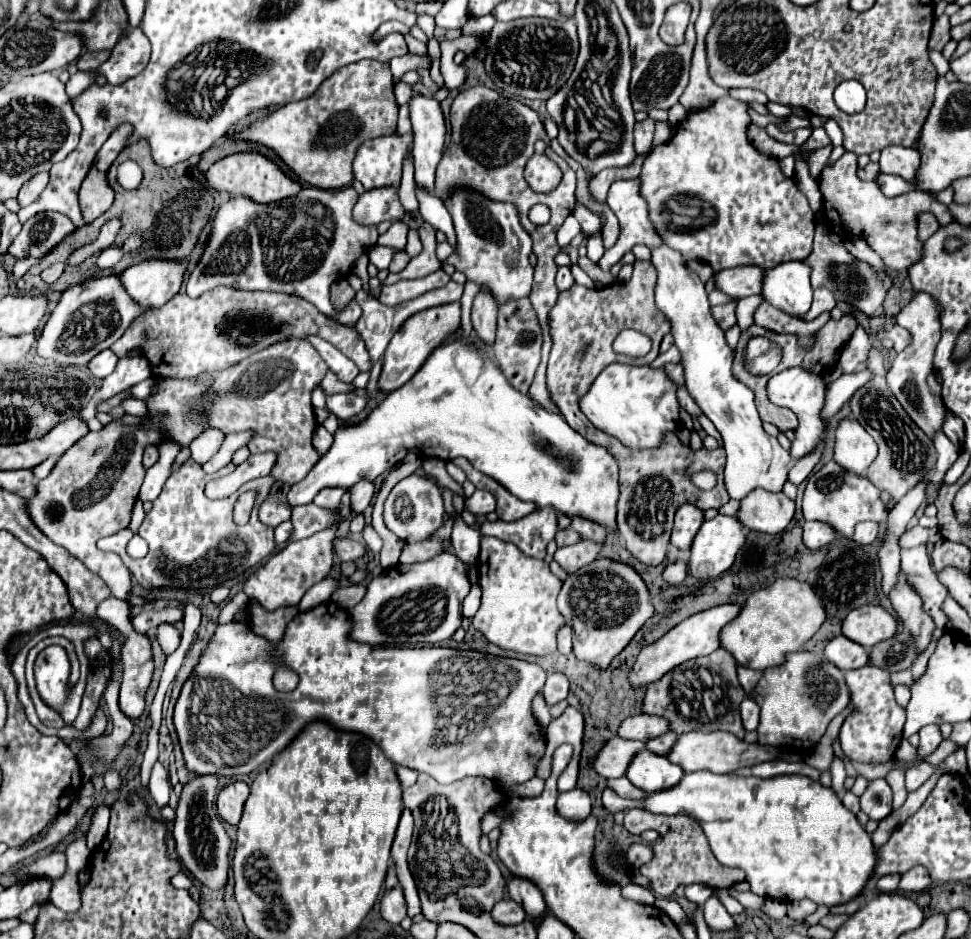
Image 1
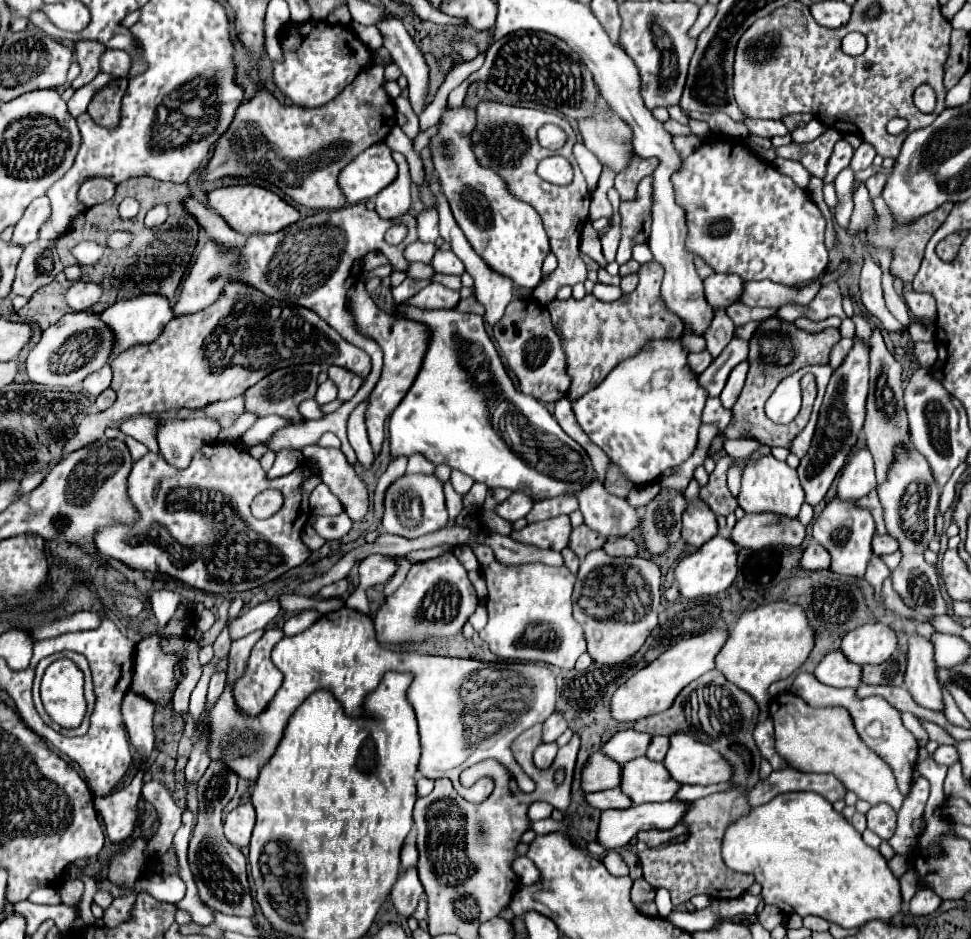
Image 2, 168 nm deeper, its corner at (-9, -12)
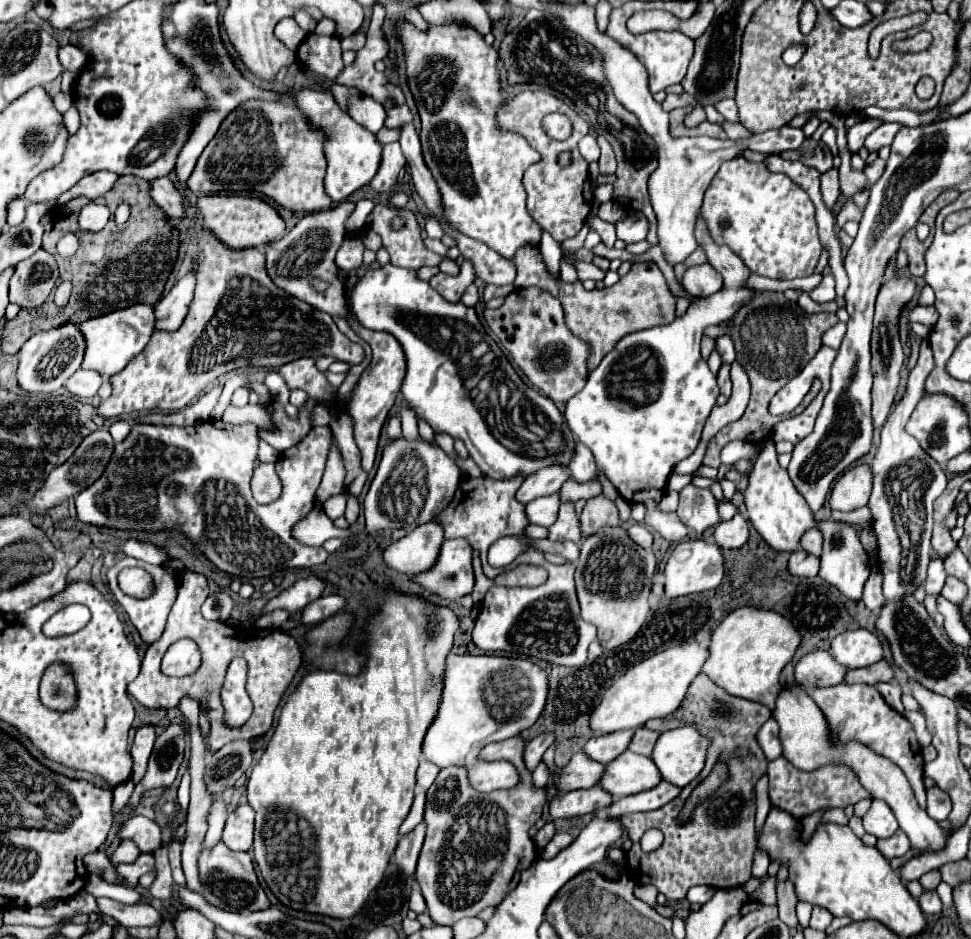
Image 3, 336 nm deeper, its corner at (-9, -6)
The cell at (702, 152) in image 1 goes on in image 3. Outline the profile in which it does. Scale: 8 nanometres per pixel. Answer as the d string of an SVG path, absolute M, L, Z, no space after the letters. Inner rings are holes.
M744 157L728 161L716 173L714 181L706 189L702 215L706 215L710 235L720 245L728 245L750 271L772 279L796 279L814 273L822 255L818 229L814 221L814 205L802 189L784 173L770 173L762 163L750 163Z

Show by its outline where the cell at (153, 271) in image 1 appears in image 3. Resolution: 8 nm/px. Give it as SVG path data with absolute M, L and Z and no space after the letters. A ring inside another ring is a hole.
M132 305L126 309L118 309L114 313L84 321L80 325L80 333L86 341L82 369L98 371L102 377L112 377L120 373L150 341L154 333L154 309L150 305Z

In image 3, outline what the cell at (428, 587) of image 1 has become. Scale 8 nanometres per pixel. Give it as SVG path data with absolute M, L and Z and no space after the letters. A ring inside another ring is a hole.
M466 539L444 541L434 569L416 575L416 583L444 599L460 599L472 593L472 547Z

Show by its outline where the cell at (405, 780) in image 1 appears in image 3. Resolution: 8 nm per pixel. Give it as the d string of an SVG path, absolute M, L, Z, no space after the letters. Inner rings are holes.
M424 759L424 761L420 763L420 767L418 767L418 785L420 785L422 789L428 789L428 787L434 783L438 771L440 771L438 765L432 765L430 761Z

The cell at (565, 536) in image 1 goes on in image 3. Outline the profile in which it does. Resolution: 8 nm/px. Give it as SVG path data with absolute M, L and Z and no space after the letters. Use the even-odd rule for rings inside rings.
M604 495L588 499L584 511L580 513L580 527L584 537L588 537L590 533L598 533L598 529L606 525L618 525L618 523L620 519L618 519L616 505Z

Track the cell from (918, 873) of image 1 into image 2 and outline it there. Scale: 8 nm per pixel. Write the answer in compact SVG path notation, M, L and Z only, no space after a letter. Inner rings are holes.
M918 889L910 901L910 913L912 915L930 915L932 911L936 911L940 907L940 903L942 903L942 899L938 899L938 895L934 895L934 891Z

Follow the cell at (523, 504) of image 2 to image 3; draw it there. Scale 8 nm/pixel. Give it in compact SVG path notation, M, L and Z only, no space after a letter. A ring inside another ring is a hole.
M550 465L532 475L528 475L518 489L516 497L522 503L530 503L538 497L556 493L570 479L570 469L566 465Z

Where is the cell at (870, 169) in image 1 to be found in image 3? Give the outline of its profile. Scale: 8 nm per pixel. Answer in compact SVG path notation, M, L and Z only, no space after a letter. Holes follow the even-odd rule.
M878 157L874 163L866 165L864 175L868 177L868 181L870 181L870 183L874 183L874 181L884 173L884 165L886 165L886 163L884 163L884 159L880 159L880 157Z

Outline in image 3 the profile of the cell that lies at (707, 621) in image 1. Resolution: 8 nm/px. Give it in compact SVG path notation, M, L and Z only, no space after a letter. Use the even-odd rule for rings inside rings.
M688 641L634 665L602 695L600 705L590 715L592 733L606 735L622 729L638 729L648 719L660 719L674 713L680 707L688 685L700 673L702 661L706 661L706 649L696 641Z

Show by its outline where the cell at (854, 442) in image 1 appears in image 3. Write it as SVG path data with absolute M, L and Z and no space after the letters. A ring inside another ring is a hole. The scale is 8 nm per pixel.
M858 465L844 475L838 477L832 493L830 493L830 507L836 511L854 511L864 507L870 497L870 467Z

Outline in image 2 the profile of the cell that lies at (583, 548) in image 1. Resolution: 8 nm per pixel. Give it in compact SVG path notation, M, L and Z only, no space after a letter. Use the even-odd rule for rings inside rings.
M622 537L622 539L610 539L610 541L604 543L602 549L604 549L610 557L632 557L632 555L636 555L636 551L638 551L636 543L634 543L632 539L626 539L626 537Z

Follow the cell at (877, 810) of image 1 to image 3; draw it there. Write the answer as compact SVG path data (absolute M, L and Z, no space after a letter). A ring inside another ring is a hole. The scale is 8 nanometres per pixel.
M874 799L870 811L864 817L864 829L878 839L888 839L898 831L898 821L884 801Z

